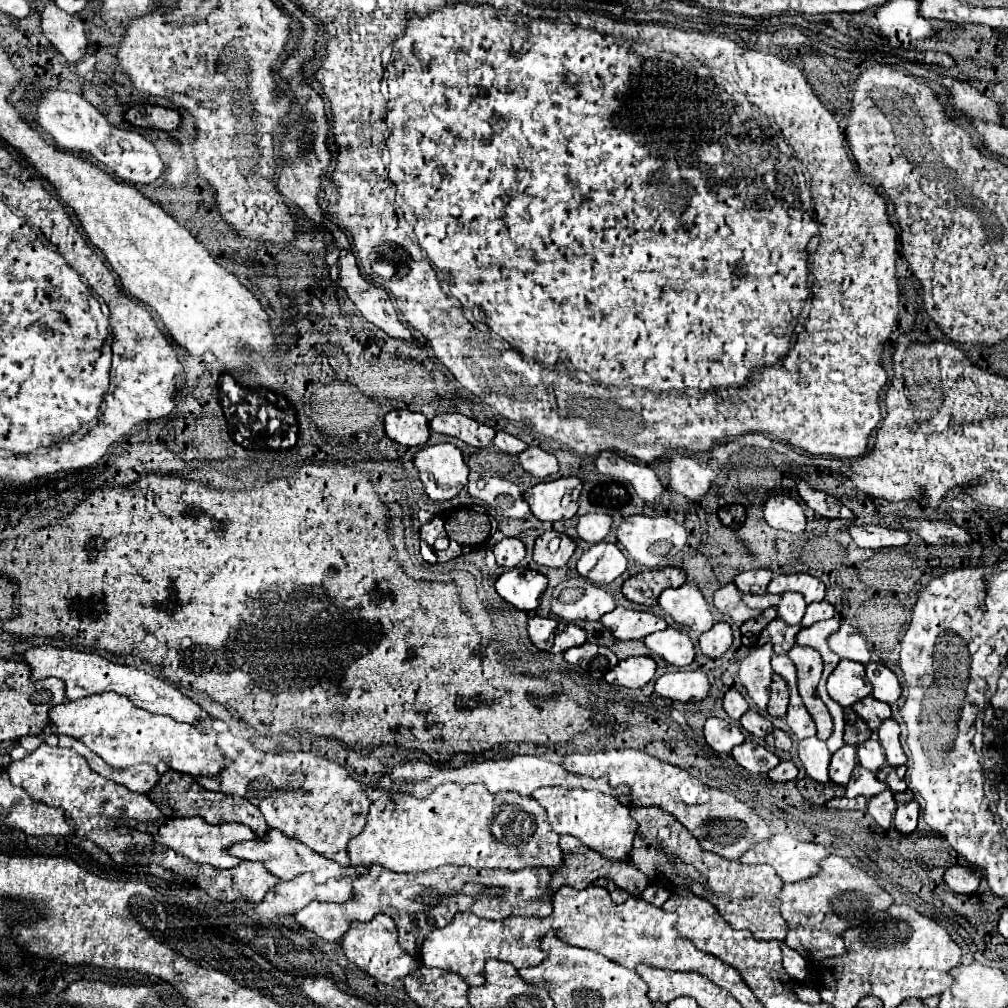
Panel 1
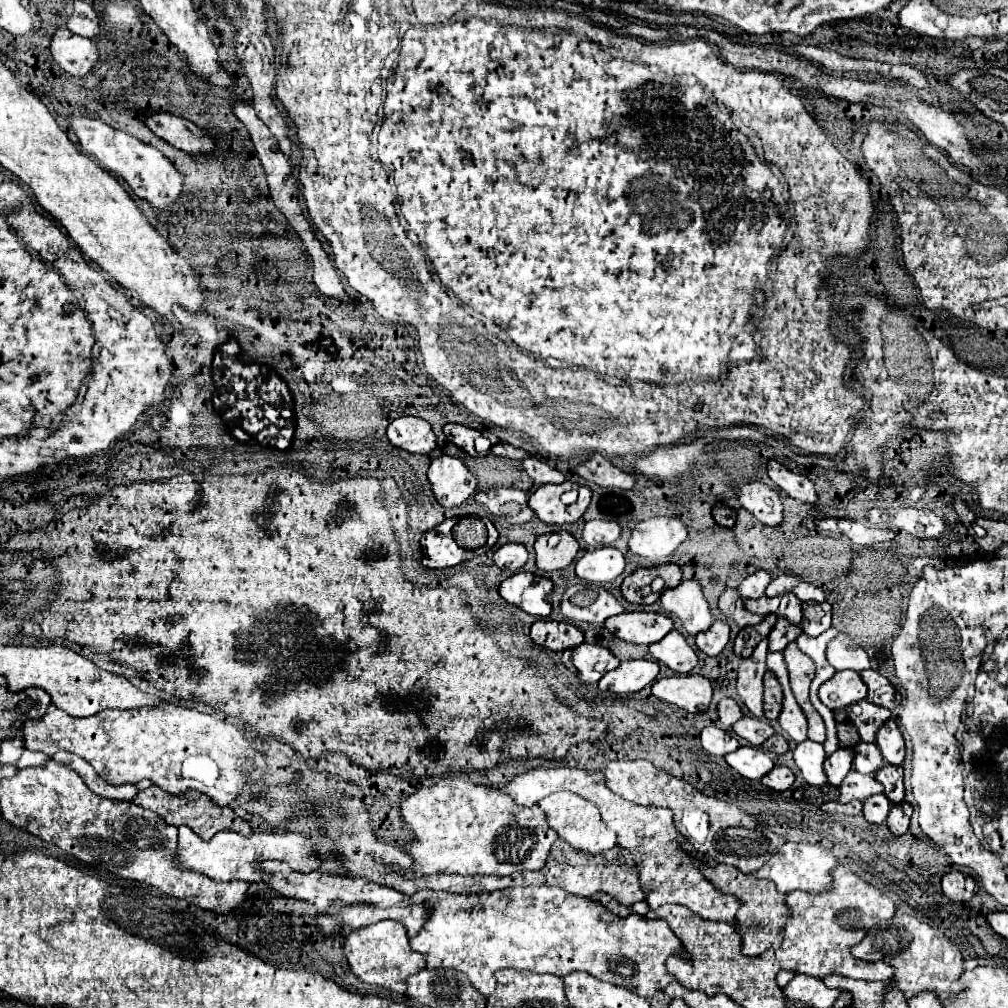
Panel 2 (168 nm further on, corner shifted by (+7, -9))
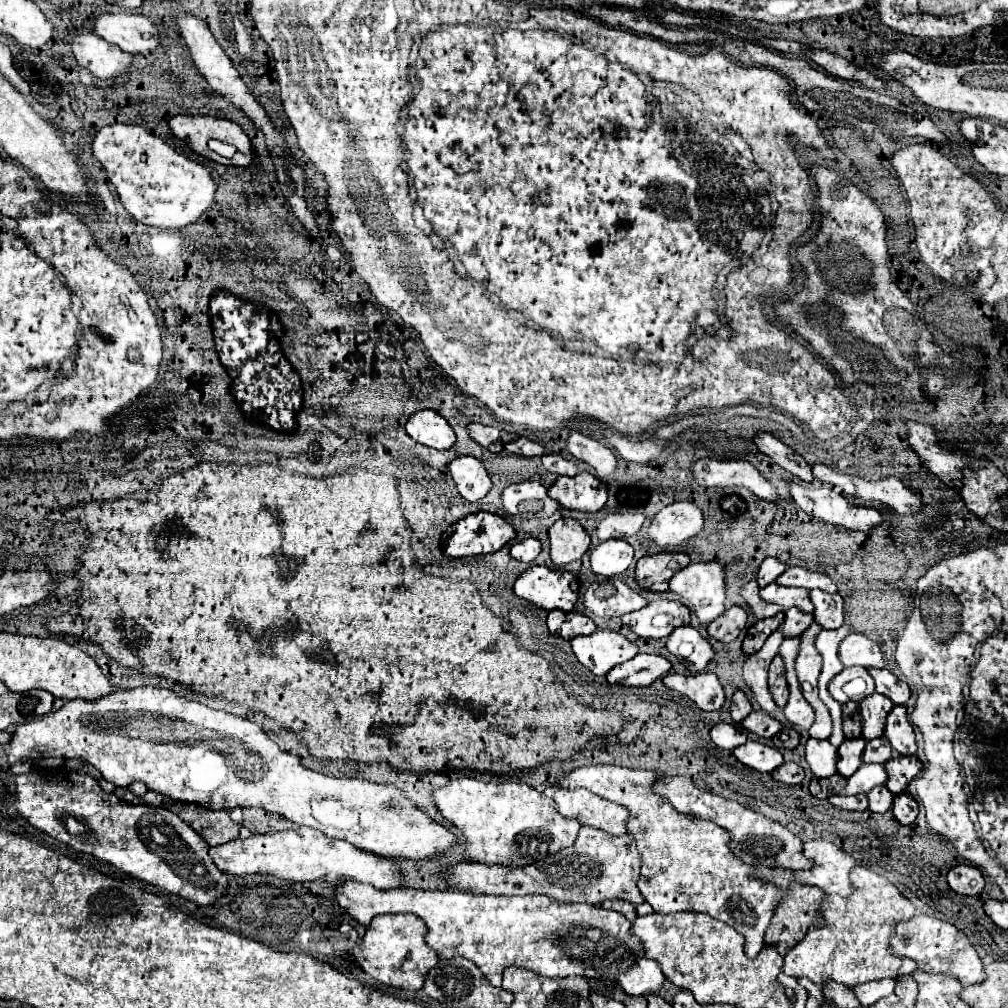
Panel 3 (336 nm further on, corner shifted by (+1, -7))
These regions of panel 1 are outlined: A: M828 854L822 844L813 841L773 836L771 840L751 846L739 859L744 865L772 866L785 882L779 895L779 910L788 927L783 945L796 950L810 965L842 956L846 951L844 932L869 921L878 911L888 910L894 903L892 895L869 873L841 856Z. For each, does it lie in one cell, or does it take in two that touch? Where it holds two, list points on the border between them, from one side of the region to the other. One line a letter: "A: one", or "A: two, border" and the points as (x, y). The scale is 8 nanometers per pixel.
A: two, border (828, 856), (819, 862), (819, 868), (815, 874), (805, 879), (785, 883)

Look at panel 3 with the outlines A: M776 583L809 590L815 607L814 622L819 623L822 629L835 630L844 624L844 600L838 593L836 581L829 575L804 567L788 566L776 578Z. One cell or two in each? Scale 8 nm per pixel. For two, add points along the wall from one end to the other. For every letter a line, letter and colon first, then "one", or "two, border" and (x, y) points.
A: two, border (810, 592), (814, 588), (831, 593), (837, 592)

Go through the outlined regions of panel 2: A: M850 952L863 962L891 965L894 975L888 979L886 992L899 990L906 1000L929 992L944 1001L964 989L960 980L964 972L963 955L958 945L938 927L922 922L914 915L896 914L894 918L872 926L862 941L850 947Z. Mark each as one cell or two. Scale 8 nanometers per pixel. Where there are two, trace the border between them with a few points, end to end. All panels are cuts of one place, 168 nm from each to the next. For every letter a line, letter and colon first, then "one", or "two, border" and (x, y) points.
A: one

